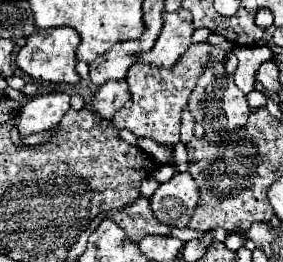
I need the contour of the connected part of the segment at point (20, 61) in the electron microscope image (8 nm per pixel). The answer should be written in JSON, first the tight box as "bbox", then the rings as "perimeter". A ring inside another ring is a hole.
{"bbox":[16,26,80,84],"perimeter":[[[60,26],[60,28],[48,28],[48,30],[36,30],[26,46],[20,48],[16,54],[16,64],[18,68],[28,74],[34,80],[44,80],[44,82],[70,82],[76,84],[80,80],[78,72],[74,70],[76,64],[76,46],[80,44],[80,36],[76,30]]]}

